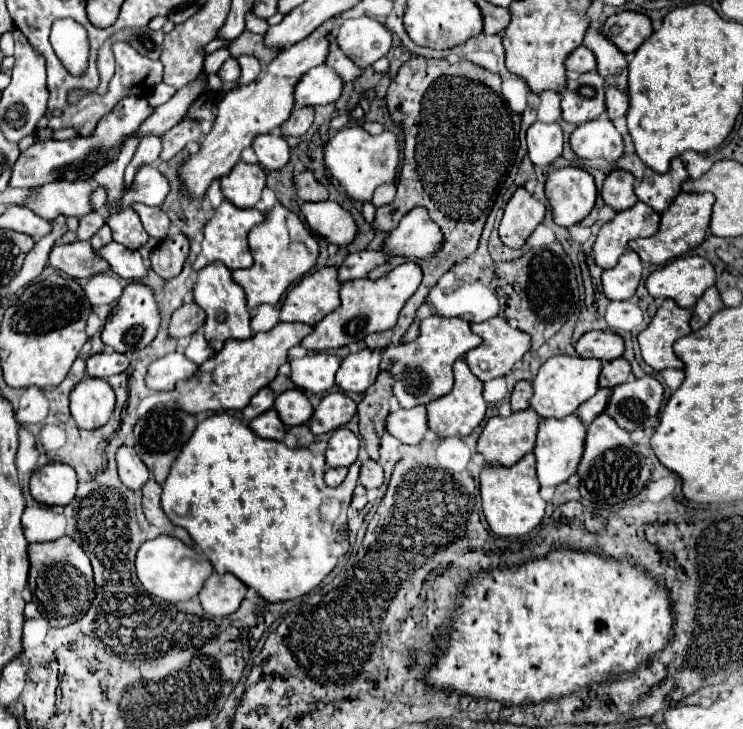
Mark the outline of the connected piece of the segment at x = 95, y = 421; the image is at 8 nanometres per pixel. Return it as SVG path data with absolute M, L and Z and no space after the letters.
M85 378L71 390L71 416L79 428L101 428L113 414L115 394L107 380Z

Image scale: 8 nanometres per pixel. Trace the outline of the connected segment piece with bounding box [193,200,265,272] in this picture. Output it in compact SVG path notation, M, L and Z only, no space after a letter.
M223 200L223 204L215 210L213 218L205 224L205 238L201 242L201 252L197 256L197 260L193 262L193 270L199 272L201 268L205 268L211 262L223 262L229 270L237 270L237 268L249 268L253 264L249 246L247 246L247 232L251 230L251 226L263 222L265 216L255 210L255 208L237 208L235 204L231 204L229 200Z

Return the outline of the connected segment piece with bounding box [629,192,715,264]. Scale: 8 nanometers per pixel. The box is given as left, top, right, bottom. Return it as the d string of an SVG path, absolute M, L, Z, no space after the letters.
M681 192L675 202L661 214L661 224L659 230L649 236L649 238L639 238L639 240L631 240L629 248L635 250L639 254L639 258L643 262L649 264L667 264L671 260L675 260L677 256L697 248L703 238L705 232L709 228L709 220L711 220L711 208L713 208L713 194L703 192L703 194L689 194L689 192Z

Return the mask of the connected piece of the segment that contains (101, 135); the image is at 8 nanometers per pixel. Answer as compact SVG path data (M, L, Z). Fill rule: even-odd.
M127 96L119 100L119 104L99 120L91 136L73 138L73 140L35 142L15 162L9 186L11 188L33 188L33 186L41 186L41 182L53 182L53 180L91 180L99 168L109 164L109 152L117 148L123 138L133 134L151 112L153 108L147 104L145 98Z

